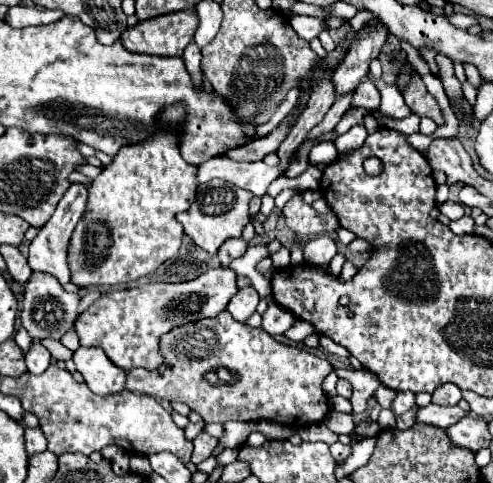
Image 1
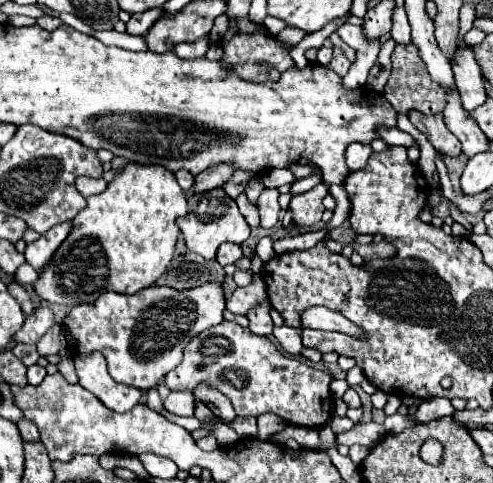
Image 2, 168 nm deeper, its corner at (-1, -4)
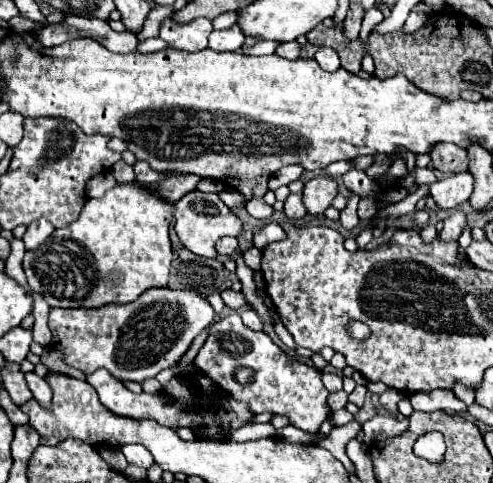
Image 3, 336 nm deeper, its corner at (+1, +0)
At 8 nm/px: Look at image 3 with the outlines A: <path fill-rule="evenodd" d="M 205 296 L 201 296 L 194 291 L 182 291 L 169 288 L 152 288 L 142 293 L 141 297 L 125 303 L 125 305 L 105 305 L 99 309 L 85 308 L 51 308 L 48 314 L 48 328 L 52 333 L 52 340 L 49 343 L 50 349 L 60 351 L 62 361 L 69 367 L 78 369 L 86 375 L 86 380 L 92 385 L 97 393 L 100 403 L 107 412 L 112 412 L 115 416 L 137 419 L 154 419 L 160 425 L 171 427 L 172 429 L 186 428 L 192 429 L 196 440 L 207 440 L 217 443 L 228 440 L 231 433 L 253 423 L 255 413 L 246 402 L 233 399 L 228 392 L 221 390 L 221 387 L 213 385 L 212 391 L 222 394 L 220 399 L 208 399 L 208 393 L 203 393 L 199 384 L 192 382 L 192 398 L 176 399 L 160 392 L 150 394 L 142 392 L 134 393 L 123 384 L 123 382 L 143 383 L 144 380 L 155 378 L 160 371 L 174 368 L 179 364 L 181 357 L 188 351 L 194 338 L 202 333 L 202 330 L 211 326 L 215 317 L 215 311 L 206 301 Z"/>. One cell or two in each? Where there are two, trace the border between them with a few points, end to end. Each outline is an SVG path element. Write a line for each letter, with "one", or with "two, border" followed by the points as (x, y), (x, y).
A: two, border (87, 376), (94, 370), (104, 367), (122, 382)

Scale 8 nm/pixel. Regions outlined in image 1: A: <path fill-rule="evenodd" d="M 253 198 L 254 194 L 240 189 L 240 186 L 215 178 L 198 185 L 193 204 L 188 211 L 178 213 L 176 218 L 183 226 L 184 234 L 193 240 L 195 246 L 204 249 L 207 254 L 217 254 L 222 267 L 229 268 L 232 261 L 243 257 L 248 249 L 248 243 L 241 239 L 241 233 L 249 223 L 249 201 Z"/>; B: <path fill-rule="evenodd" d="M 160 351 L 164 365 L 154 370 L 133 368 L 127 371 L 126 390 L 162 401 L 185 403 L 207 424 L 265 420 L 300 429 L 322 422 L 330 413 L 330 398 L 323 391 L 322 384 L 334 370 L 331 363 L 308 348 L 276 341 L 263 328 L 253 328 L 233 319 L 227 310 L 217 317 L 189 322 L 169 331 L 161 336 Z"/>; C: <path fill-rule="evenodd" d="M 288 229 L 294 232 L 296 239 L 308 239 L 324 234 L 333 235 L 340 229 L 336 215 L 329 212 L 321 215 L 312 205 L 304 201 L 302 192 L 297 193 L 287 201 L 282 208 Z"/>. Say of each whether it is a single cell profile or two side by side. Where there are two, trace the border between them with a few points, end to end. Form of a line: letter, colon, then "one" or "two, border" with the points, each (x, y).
A: two, border (241, 237), (227, 238), (218, 247), (216, 253)
B: one
C: one

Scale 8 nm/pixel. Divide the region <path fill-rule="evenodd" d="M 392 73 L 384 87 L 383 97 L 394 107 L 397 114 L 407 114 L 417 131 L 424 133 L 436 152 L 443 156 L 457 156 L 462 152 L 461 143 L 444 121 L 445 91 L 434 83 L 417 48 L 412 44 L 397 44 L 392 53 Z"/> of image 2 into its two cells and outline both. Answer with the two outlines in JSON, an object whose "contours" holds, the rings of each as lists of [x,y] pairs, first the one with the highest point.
{"contours":[[[[412,42],[404,45],[397,44],[391,58],[392,73],[384,87],[383,97],[394,107],[397,114],[407,114],[412,109],[421,111],[428,116],[443,112],[446,102],[445,91],[429,77],[425,63],[421,61],[417,53],[416,46]]],[[[412,109],[407,112],[407,116],[416,130],[424,133],[436,152],[443,156],[457,156],[462,152],[461,143],[448,129],[443,112],[428,116]]]]}

